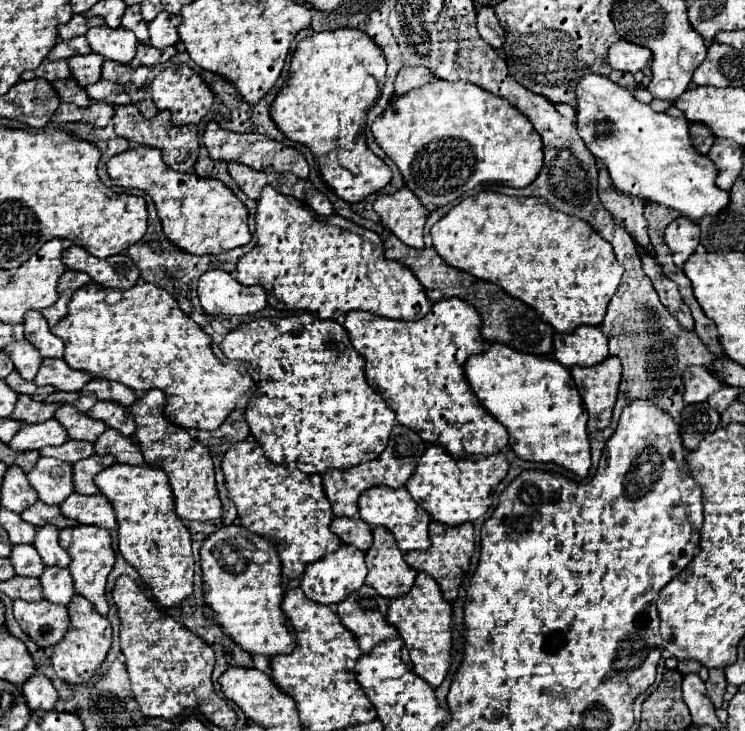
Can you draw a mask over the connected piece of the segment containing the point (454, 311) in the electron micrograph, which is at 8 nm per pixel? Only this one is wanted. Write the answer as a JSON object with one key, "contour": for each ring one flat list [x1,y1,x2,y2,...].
{"contour":[[447,298,433,304,421,320,385,320,371,312,349,312,345,318,355,350,365,356,365,378,395,410,401,426,413,428,425,442,443,446,451,456,497,454,507,442,507,428,481,408,471,392,463,364,471,354,487,348,481,336,481,316,461,300]]}

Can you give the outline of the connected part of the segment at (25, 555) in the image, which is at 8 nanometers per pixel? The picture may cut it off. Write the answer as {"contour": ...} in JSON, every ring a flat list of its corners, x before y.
{"contour":[[29,544,13,546,11,562,13,562,13,568,15,568,15,572,19,576,39,578,41,572,45,570,45,564,41,564,41,556,37,556,37,550,33,546,29,546]]}

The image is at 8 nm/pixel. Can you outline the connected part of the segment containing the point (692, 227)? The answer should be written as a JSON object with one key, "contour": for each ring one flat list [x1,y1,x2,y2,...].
{"contour":[[679,216,677,220,673,220,673,224,669,224,669,228,665,228,665,244,673,254,673,262,683,268,683,264,699,244,697,224,687,220,685,216]]}

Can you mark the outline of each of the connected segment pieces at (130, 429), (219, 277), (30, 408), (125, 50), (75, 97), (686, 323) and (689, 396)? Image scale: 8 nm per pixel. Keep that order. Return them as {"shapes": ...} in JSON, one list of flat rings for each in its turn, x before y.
{"shapes":[[[97,402,91,410,89,416,95,420,103,420,109,428,119,430,125,436,131,436,137,428,137,424,133,424,133,416,129,416,127,408,121,408,121,404,105,404,105,402]],[[209,270,199,278,199,302,209,314,243,316,267,306,265,288,239,284,233,274,223,270]],[[19,396,17,400,17,406,13,410,13,418,15,420,23,420,23,422,43,422,43,420,49,420,55,410,59,408,59,404,41,404,41,402,35,402,31,396]],[[97,26,91,28,85,34,91,50,95,54,101,54,103,58,121,62,121,64,129,64,135,56,135,48,137,48,137,38,133,36,133,32,129,32,127,28,119,26,119,28,109,28,109,26]],[[65,78,65,80,55,80,53,82,53,88,57,90,59,98,63,102,71,102,75,106,81,106,81,108,87,108,91,104,89,96,85,96,85,88,81,88,77,84,77,80,73,78]],[[639,250,639,256,641,256,641,260,643,260,643,270,645,270,645,274,651,278,653,288,657,290,657,294,659,294,661,302,665,304,665,308,681,322,681,326,683,326,687,332,693,332,693,316,691,316,691,312,689,312,689,306,683,302,677,284,663,274,661,266,655,262,653,256,649,256,649,254,643,252,643,250]],[[691,366,683,372,683,384,685,384,685,402,695,404,707,400,713,392,721,390,723,382,705,366]]]}

